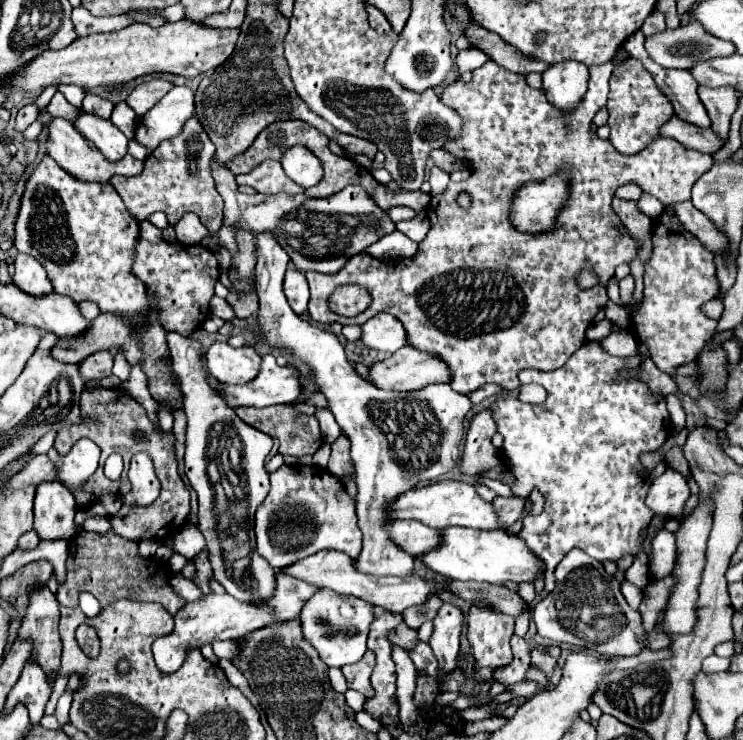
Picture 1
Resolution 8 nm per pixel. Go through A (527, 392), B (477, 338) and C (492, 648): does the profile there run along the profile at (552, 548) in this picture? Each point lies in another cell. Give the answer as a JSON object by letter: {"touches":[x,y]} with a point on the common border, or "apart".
{"A":{"touches":[534,403]},"B":{"touches":[550,369]},"C":"apart"}

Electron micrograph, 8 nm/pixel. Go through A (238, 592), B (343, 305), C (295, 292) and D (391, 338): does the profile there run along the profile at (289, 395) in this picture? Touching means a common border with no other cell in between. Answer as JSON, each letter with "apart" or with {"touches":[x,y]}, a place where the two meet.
{"A":{"touches":[222,399]},"B":"apart","C":"apart","D":"apart"}

